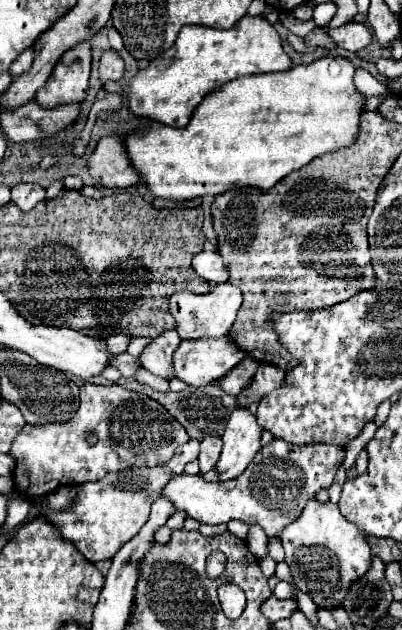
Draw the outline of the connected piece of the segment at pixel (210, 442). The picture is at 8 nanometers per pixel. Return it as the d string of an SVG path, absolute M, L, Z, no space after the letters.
M206 435L200 443L200 473L208 473L210 469L216 467L218 457L220 457L220 449L222 449L222 439L220 435Z

